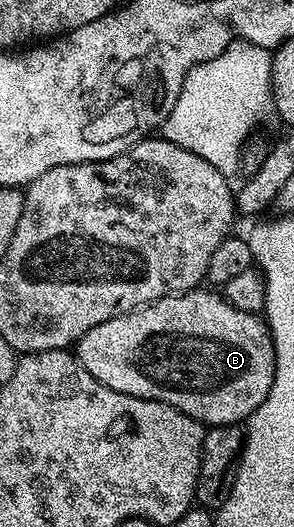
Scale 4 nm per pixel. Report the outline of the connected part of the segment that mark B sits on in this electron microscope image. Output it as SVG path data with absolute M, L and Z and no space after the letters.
M197 288L184 294L169 294L147 306L138 306L128 314L114 316L98 328L90 328L86 336L75 343L76 359L106 388L129 394L135 398L149 398L164 402L178 412L204 423L205 427L235 426L247 423L252 413L274 384L274 344L268 323L260 314L242 312L226 301L215 289Z

